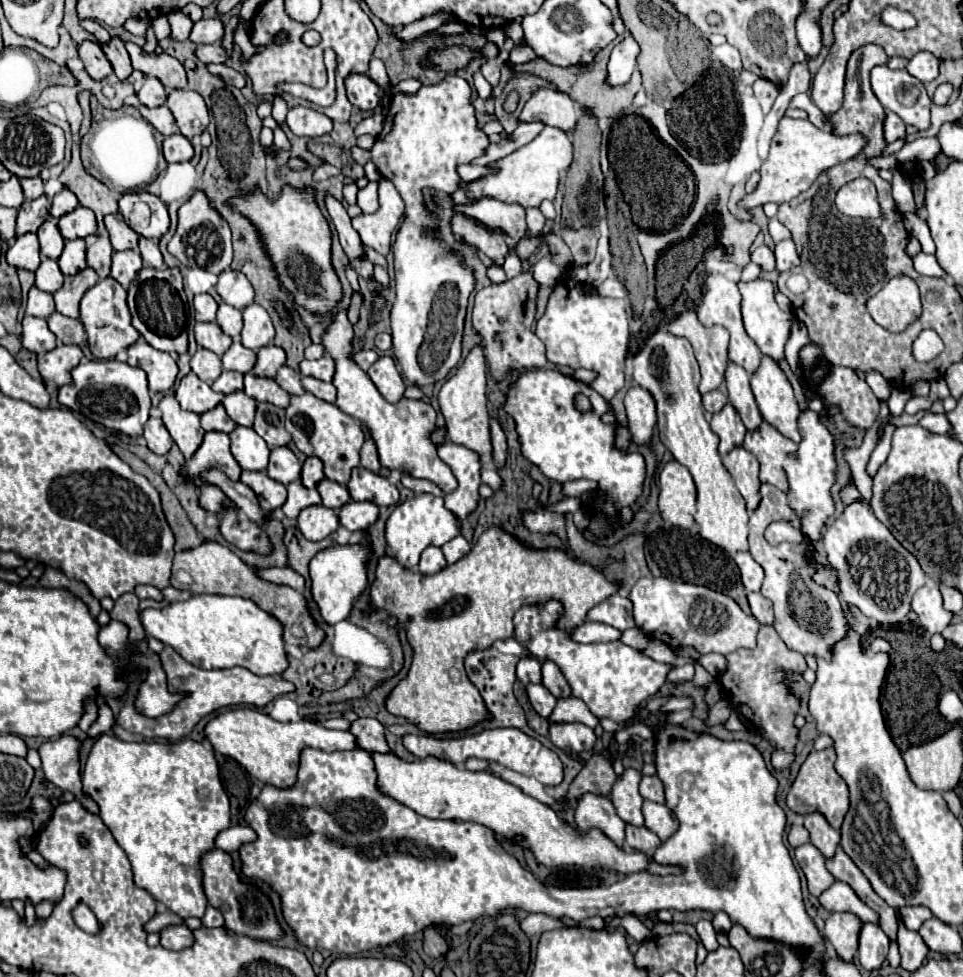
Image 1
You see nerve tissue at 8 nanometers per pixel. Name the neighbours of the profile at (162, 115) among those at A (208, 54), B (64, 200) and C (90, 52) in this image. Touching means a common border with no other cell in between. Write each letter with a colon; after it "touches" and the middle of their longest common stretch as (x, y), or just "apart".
A: apart
B: apart
C: apart

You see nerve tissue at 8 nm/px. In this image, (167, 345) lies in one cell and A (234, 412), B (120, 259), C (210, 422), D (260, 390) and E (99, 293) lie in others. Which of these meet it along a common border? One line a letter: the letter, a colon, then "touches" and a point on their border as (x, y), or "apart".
A: apart
B: touches (134, 277)
C: apart
D: apart
E: touches (130, 314)

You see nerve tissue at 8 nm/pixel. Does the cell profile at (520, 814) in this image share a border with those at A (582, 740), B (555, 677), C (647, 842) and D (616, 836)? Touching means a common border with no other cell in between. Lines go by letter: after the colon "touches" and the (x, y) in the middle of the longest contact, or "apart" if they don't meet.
A: apart
B: apart
C: touches (638, 851)
D: touches (602, 833)

